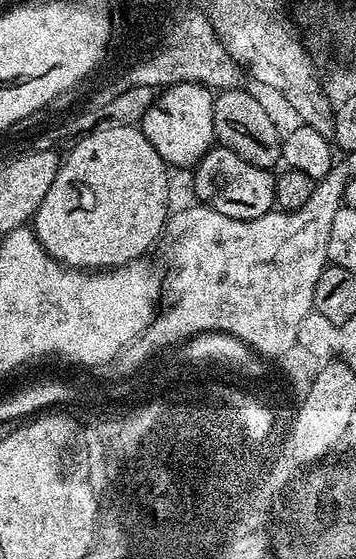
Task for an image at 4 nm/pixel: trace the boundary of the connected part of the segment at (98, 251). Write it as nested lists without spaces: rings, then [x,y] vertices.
[[[136,125],[120,127],[104,127],[91,131],[86,139],[67,150],[66,156],[61,160],[58,175],[54,177],[54,183],[50,183],[50,191],[46,191],[46,199],[42,199],[42,207],[38,207],[34,218],[34,232],[36,238],[42,243],[42,247],[54,260],[69,269],[83,269],[85,271],[103,271],[117,269],[119,265],[129,265],[132,261],[139,261],[145,256],[144,252],[155,243],[163,231],[164,225],[169,224],[170,210],[168,207],[168,175],[169,166],[164,164],[162,155],[154,151],[150,139],[146,139],[143,128]]]

